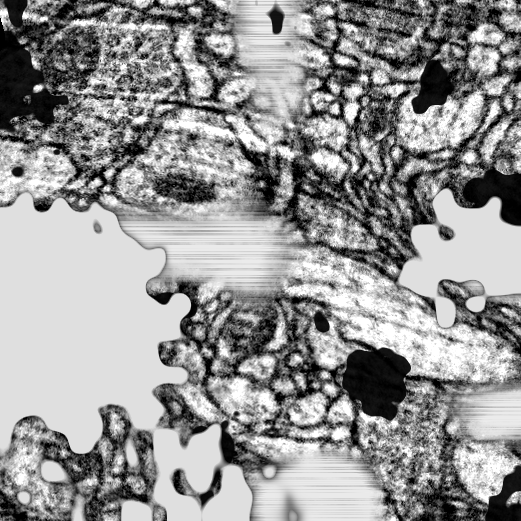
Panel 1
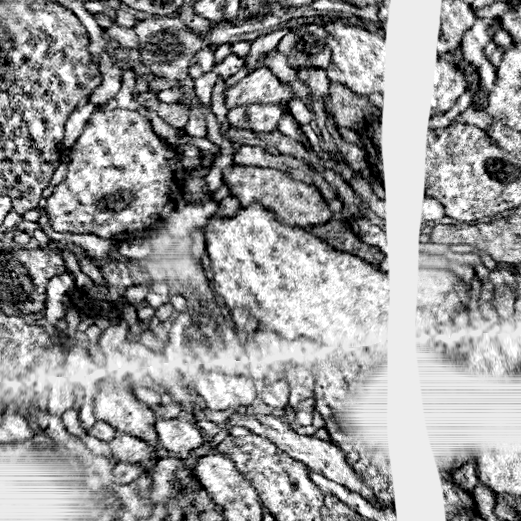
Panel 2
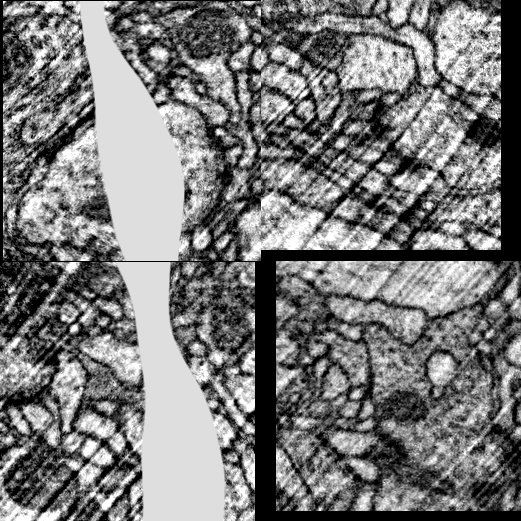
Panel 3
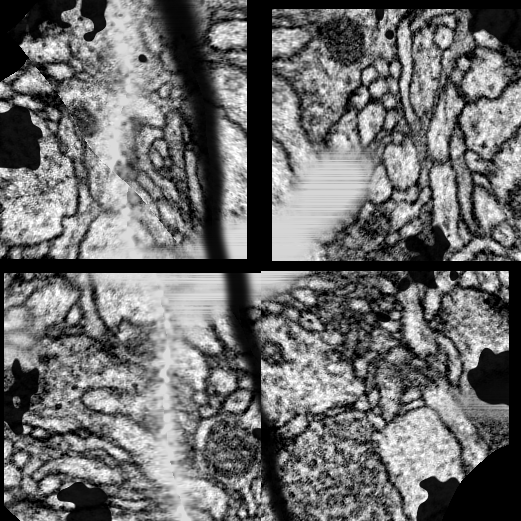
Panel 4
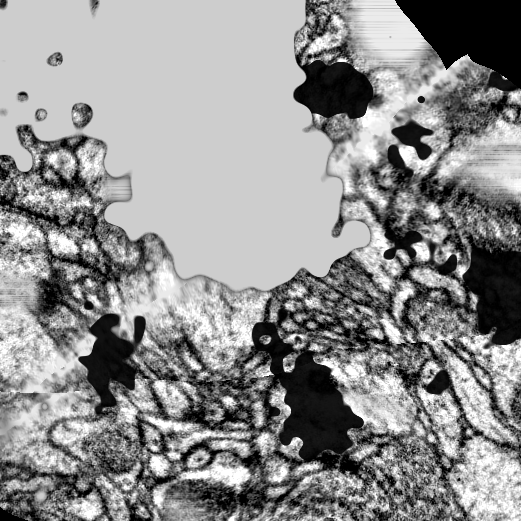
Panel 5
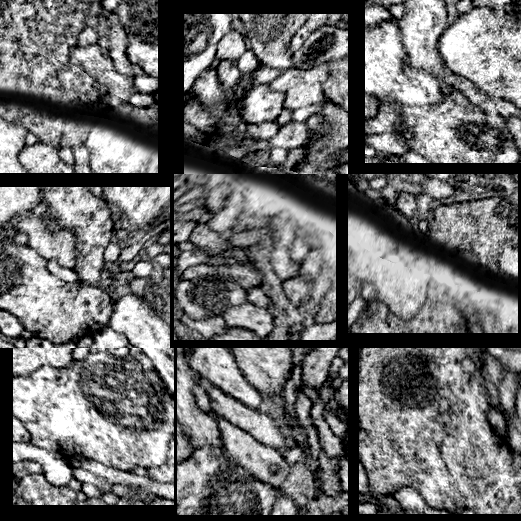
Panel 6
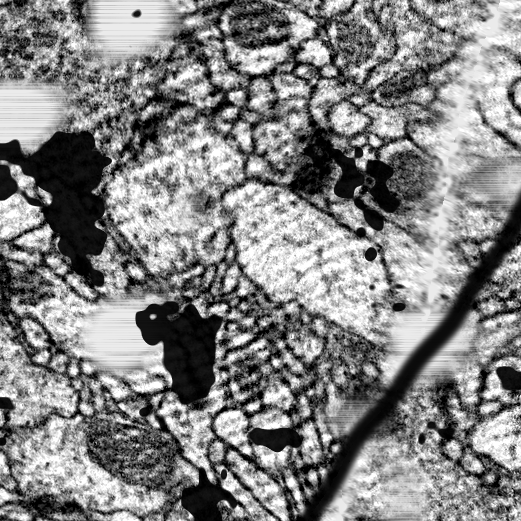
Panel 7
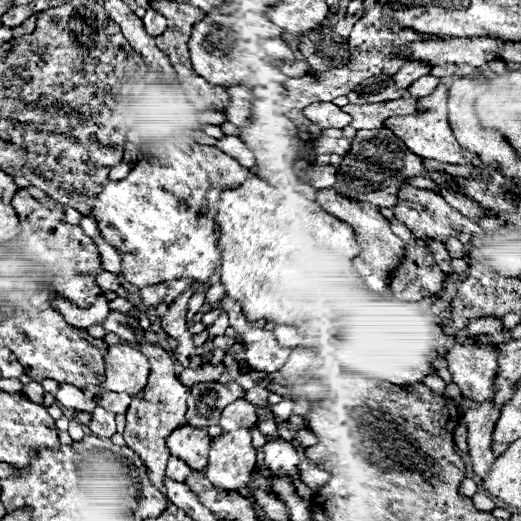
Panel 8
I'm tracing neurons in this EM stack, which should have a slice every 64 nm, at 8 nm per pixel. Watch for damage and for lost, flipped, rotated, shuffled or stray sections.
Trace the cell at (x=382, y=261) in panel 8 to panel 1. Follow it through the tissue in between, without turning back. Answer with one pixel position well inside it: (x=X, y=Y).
(x=324, y=223)

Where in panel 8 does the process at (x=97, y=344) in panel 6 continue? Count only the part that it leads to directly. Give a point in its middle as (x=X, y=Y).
(x=112, y=402)

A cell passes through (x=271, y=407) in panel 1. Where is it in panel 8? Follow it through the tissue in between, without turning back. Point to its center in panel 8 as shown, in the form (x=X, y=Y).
(x=230, y=461)

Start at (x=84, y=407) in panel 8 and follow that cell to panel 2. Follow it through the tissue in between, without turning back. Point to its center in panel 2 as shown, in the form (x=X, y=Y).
(x=131, y=450)

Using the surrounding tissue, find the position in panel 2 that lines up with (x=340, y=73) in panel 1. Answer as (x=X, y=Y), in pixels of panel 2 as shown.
(x=246, y=33)

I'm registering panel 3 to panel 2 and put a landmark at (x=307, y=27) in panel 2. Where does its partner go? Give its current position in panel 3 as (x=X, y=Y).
(x=320, y=33)

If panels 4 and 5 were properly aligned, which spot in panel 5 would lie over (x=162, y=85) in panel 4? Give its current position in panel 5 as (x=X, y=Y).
(x=76, y=220)

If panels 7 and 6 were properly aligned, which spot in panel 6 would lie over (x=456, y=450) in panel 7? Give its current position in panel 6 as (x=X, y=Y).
(x=511, y=428)

